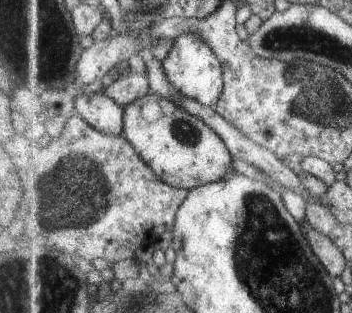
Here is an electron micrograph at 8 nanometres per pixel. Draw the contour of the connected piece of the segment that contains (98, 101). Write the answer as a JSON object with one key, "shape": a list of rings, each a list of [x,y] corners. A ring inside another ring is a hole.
{"shape":[[[101,91],[78,96],[76,111],[101,133],[124,133],[125,108]]]}

